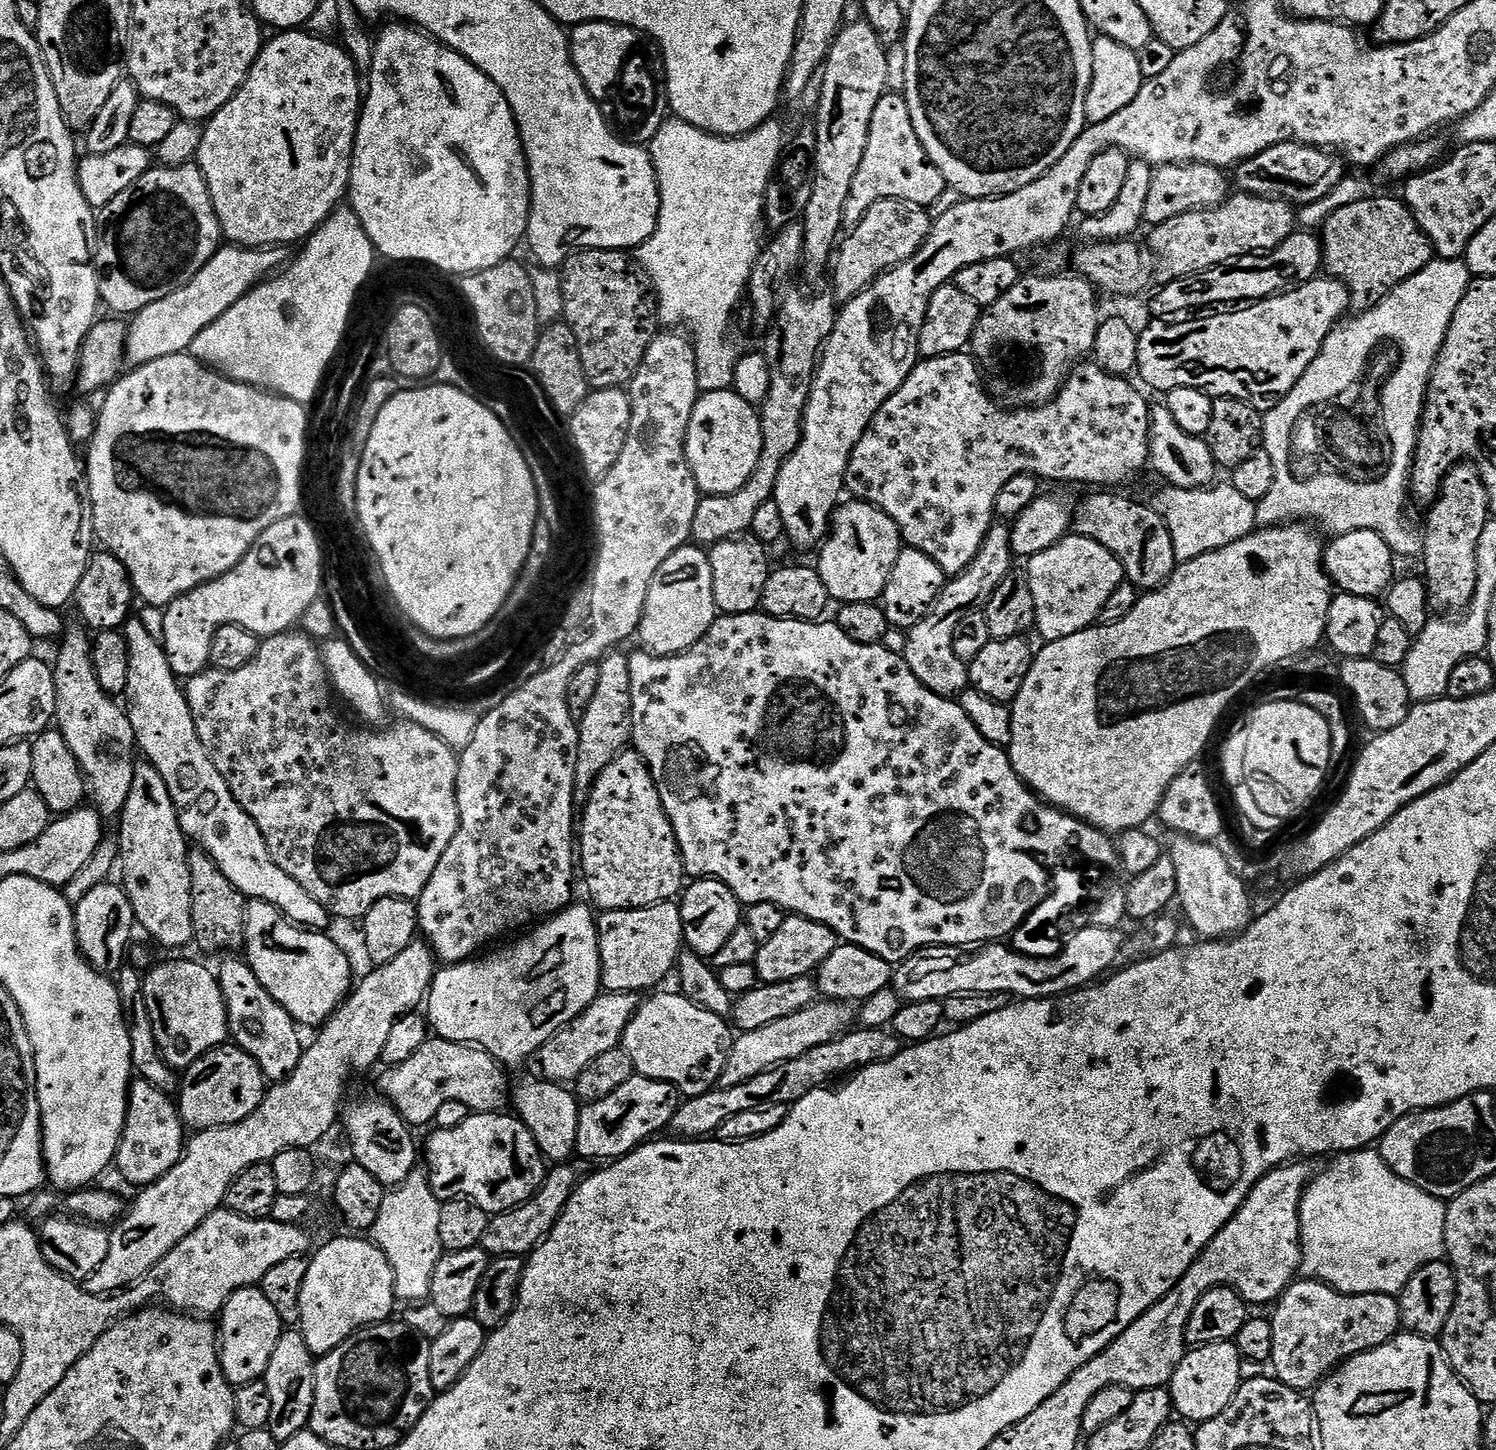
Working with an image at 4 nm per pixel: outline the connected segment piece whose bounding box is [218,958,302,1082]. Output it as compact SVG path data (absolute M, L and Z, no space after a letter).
M247 959L226 961L218 968L218 979L224 1003L228 1006L228 1030L235 1043L260 1063L260 1068L269 1081L279 1082L290 1076L300 1064L302 1051L300 1036L296 1033L298 1025L292 1015L272 1000L272 995L264 989L262 982L258 982Z

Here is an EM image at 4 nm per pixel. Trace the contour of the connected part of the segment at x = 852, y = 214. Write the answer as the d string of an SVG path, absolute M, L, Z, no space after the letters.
M885 94L878 106L874 106L874 118L870 118L870 134L866 138L866 154L862 154L862 166L858 166L858 174L854 174L854 182L850 186L850 194L844 203L844 228L851 230L855 224L862 222L866 210L879 200L905 200L925 206L932 203L946 192L946 185L938 166L930 162L914 126L910 122L910 110L906 106L903 95Z

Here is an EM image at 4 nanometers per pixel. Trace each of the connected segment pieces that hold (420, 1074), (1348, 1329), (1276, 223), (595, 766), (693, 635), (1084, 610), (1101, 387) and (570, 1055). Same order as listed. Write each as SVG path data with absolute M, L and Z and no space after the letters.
M429 1038L422 1046L422 1050L416 1051L408 1061L383 1069L380 1076L379 1095L395 1106L398 1114L413 1129L419 1130L423 1124L431 1125L438 1114L438 1106L442 1102L462 1102L472 1112L504 1112L507 1104L510 1104L510 1084L508 1088L508 1076L505 1065L496 1060L483 1048L471 1044L460 1044L456 1040L441 1040Z
M1300 1278L1289 1284L1272 1310L1270 1319L1274 1330L1274 1350L1270 1368L1273 1368L1271 1371L1275 1379L1297 1390L1315 1389L1345 1360L1357 1356L1359 1352L1367 1352L1369 1348L1382 1346L1397 1335L1401 1327L1396 1296L1347 1296L1345 1292L1311 1278Z
M1237 191L1229 195L1217 208L1203 208L1170 222L1162 222L1151 229L1146 248L1149 253L1160 255L1160 272L1165 281L1177 280L1202 270L1210 270L1219 264L1262 252L1271 252L1297 227L1296 212L1287 200L1271 200L1265 196L1251 196Z
M613 650L599 661L598 687L590 706L578 717L578 766L576 767L576 803L583 806L588 803L594 782L632 743L632 715L634 698L630 690L629 653Z
M700 546L674 550L654 574L646 594L644 616L640 620L638 640L654 656L676 656L688 652L710 630L718 609L714 602L714 570L707 551Z
M1079 534L1062 537L1054 546L1050 546L1050 550L1042 550L1042 554L1027 557L1026 564L1030 594L1034 594L1035 631L1040 632L1041 641L1044 642L1070 638L1070 634L1078 634L1093 627L1103 617L1110 594L1114 594L1114 590L1118 590L1118 586L1126 580L1120 560L1114 558L1114 554L1106 550L1106 546L1102 546L1094 538Z
M967 351L951 352L948 356L930 356L921 359L913 372L908 375L906 382L898 386L898 390L890 398L886 398L884 405L874 414L866 434L854 446L854 454L850 454L850 462L844 479L845 489L857 500L867 500L869 504L878 506L894 522L900 531L900 539L909 548L922 550L938 566L942 566L945 577L951 578L970 566L986 538L989 528L994 523L996 516L996 499L1002 494L1002 486L1010 482L1015 476L1034 476L1041 481L1061 480L1064 484L1092 484L1088 486L1120 486L1131 476L1139 474L1143 468L1147 469L1150 464L1150 418L1152 408L1148 400L1132 385L1131 379L1122 376L1111 376L1106 370L1102 370L1095 362L1081 362L1073 368L1068 380L1048 404L1040 404L1037 408L1017 408L1009 410L996 403L988 395L986 381L980 371L979 364Z
M608 992L597 996L582 1015L556 1031L540 1049L538 1060L544 1063L543 1075L553 1082L574 1082L594 1058L606 1054L606 1050L621 1047L626 1026L641 1003L641 997L635 992Z

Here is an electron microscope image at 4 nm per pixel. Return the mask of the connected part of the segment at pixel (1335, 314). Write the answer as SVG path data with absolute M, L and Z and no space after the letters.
M1317 278L1270 296L1267 300L1258 300L1235 310L1217 311L1220 312L1217 316L1201 315L1204 316L1201 320L1184 318L1179 322L1169 322L1164 318L1156 318L1145 332L1143 329L1139 333L1138 376L1150 387L1157 388L1160 394L1175 388L1197 388L1213 398L1229 396L1257 406L1263 405L1263 400L1275 402L1294 390L1297 382L1308 373L1326 338L1341 323L1340 315L1344 311L1347 313L1349 308L1348 288L1344 283L1331 278Z

